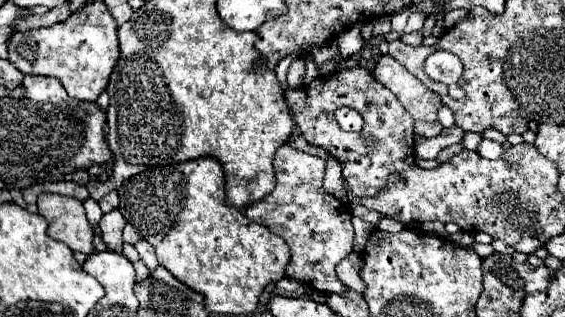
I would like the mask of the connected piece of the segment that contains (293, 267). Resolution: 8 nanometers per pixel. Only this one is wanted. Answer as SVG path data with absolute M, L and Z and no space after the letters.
M281 146L275 154L275 188L271 194L245 208L245 216L253 222L265 224L271 232L285 238L291 248L291 262L287 276L309 284L319 292L341 294L345 286L335 274L337 262L347 258L353 250L353 224L347 206L323 188L327 162L319 156Z

